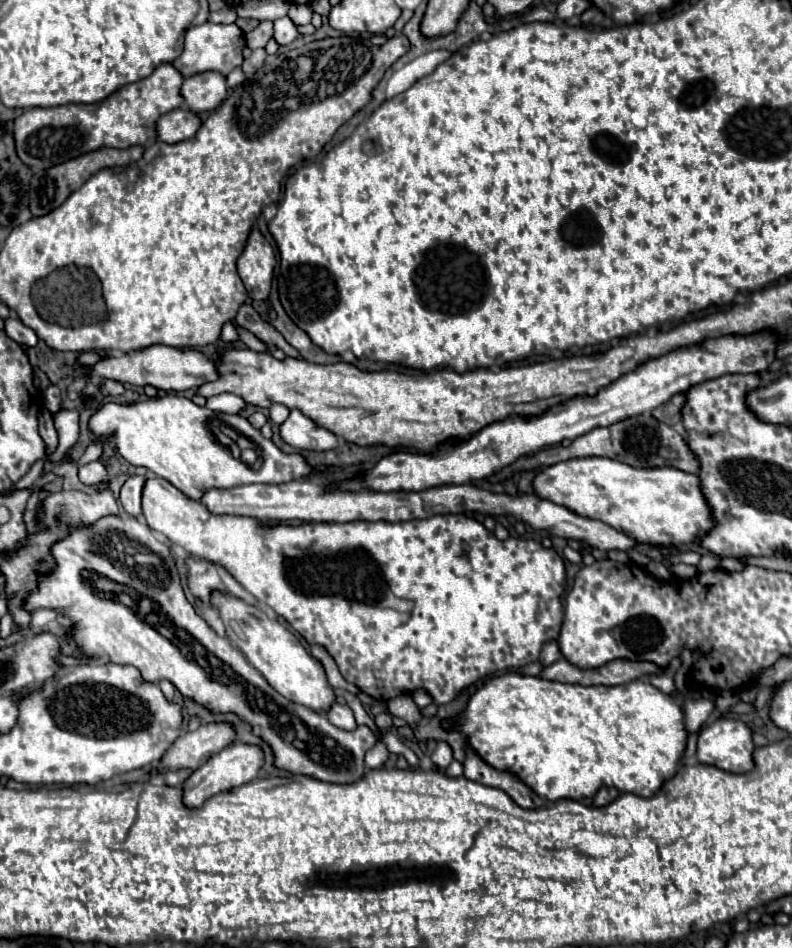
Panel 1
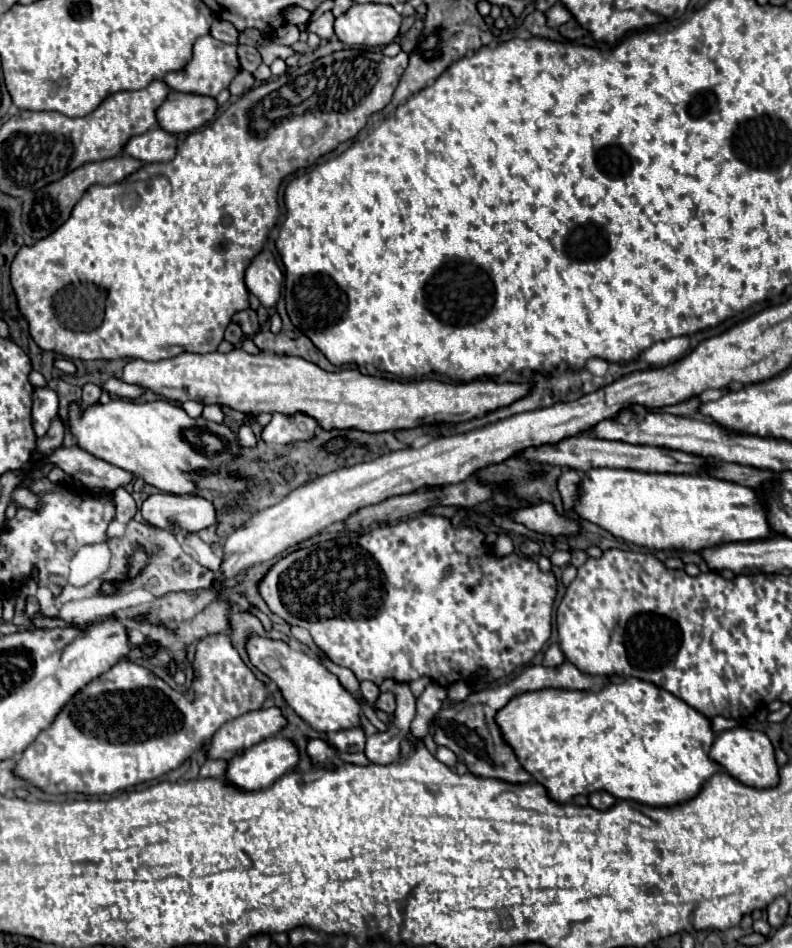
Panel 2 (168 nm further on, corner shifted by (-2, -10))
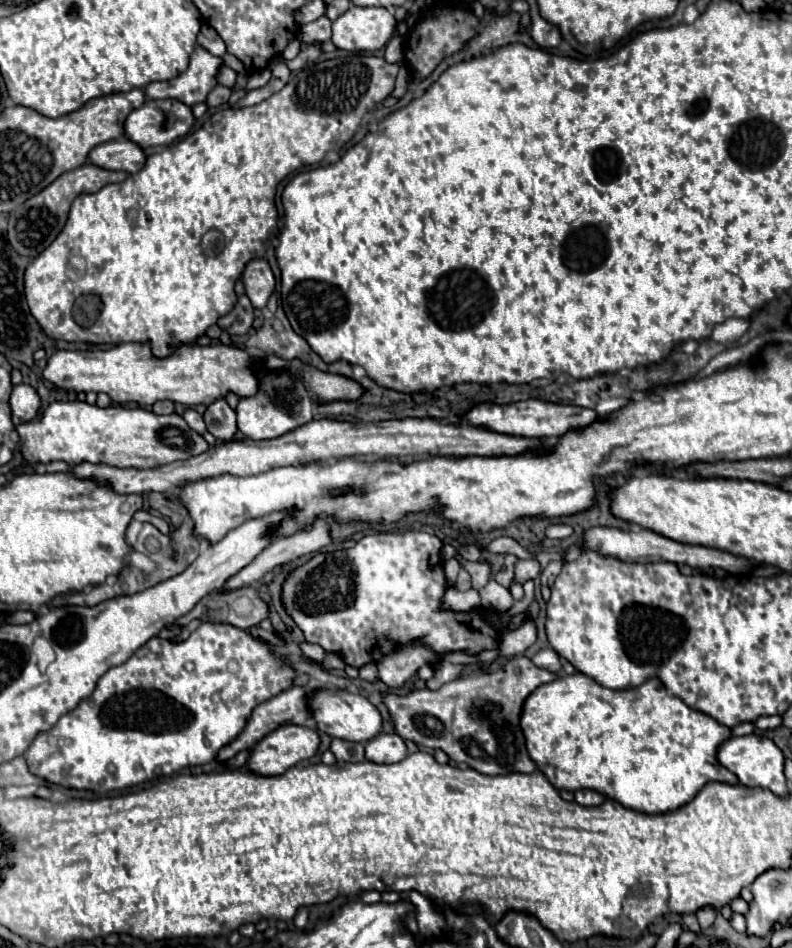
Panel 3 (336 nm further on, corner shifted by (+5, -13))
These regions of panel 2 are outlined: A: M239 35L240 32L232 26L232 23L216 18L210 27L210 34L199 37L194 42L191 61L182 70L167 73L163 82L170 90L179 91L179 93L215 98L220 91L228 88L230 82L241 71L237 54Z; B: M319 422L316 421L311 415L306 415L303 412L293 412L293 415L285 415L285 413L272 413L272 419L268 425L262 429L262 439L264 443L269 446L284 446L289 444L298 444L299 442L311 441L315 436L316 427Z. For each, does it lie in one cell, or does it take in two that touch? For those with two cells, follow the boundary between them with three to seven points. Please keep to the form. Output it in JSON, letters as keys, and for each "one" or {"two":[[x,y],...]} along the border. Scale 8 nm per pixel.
{"A":{"two":[[209,35],[223,42],[236,45]]},"B":"one"}

